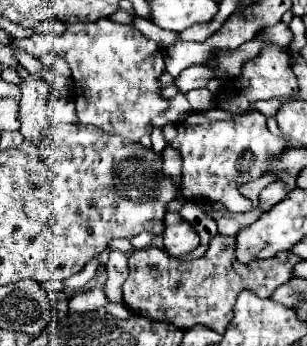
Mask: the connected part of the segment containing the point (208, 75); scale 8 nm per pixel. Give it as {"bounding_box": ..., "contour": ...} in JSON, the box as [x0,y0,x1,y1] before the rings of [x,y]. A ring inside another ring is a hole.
{"bounding_box":[176,65,214,93],"contour":[[[194,65],[194,67],[188,67],[186,71],[182,71],[182,75],[176,77],[176,87],[182,91],[182,93],[188,93],[190,89],[196,89],[196,87],[206,87],[206,83],[214,77],[214,69],[208,67],[208,65]]]}

